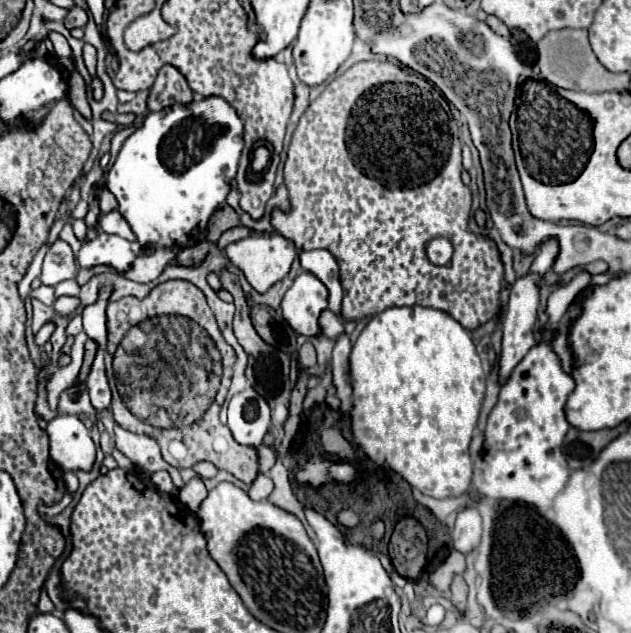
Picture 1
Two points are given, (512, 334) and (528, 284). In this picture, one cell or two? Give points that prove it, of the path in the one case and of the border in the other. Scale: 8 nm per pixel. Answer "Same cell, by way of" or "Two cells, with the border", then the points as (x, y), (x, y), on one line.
Same cell, by way of (525, 312)

